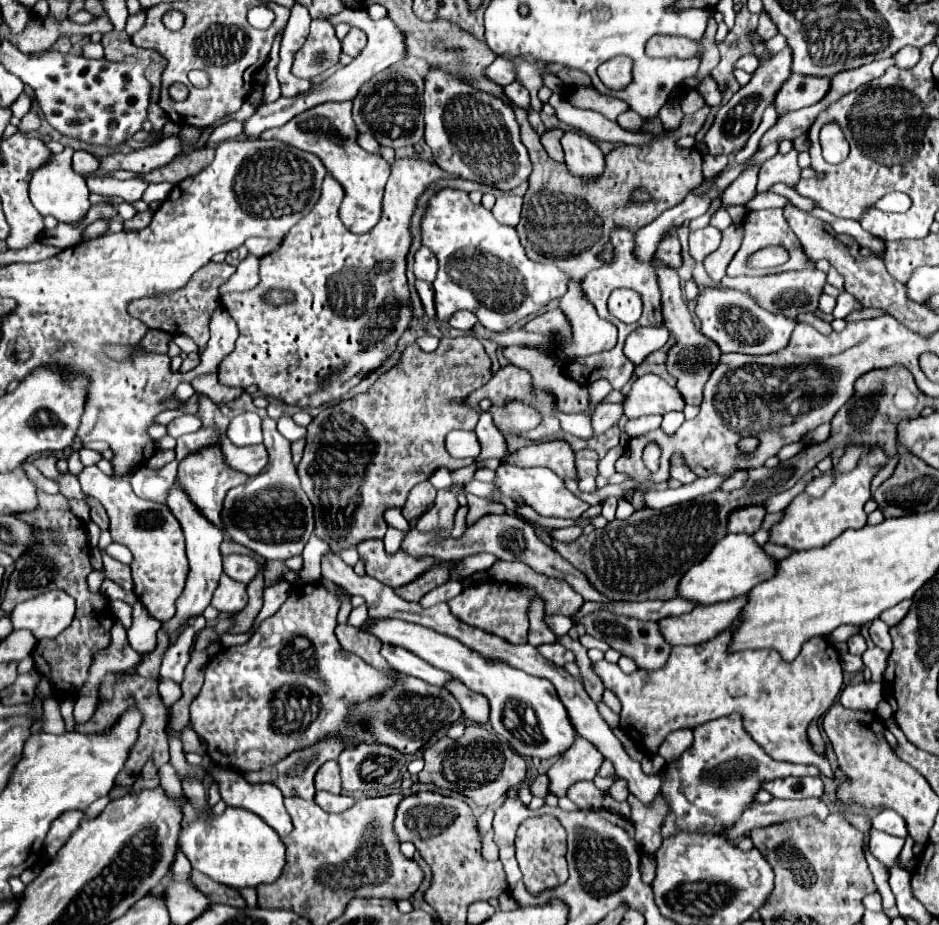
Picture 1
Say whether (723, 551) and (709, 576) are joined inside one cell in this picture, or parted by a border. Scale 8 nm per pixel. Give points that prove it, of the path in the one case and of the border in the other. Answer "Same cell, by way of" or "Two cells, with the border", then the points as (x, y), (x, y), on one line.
Same cell, by way of (715, 565)

